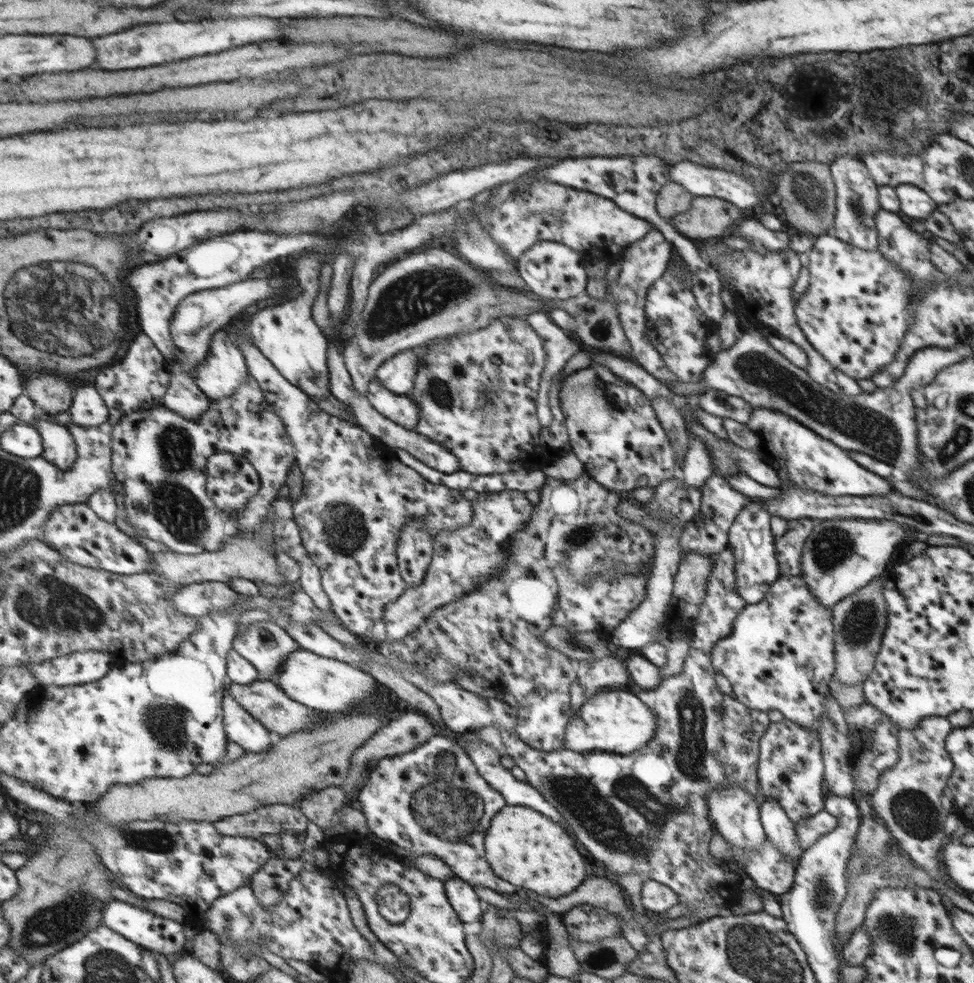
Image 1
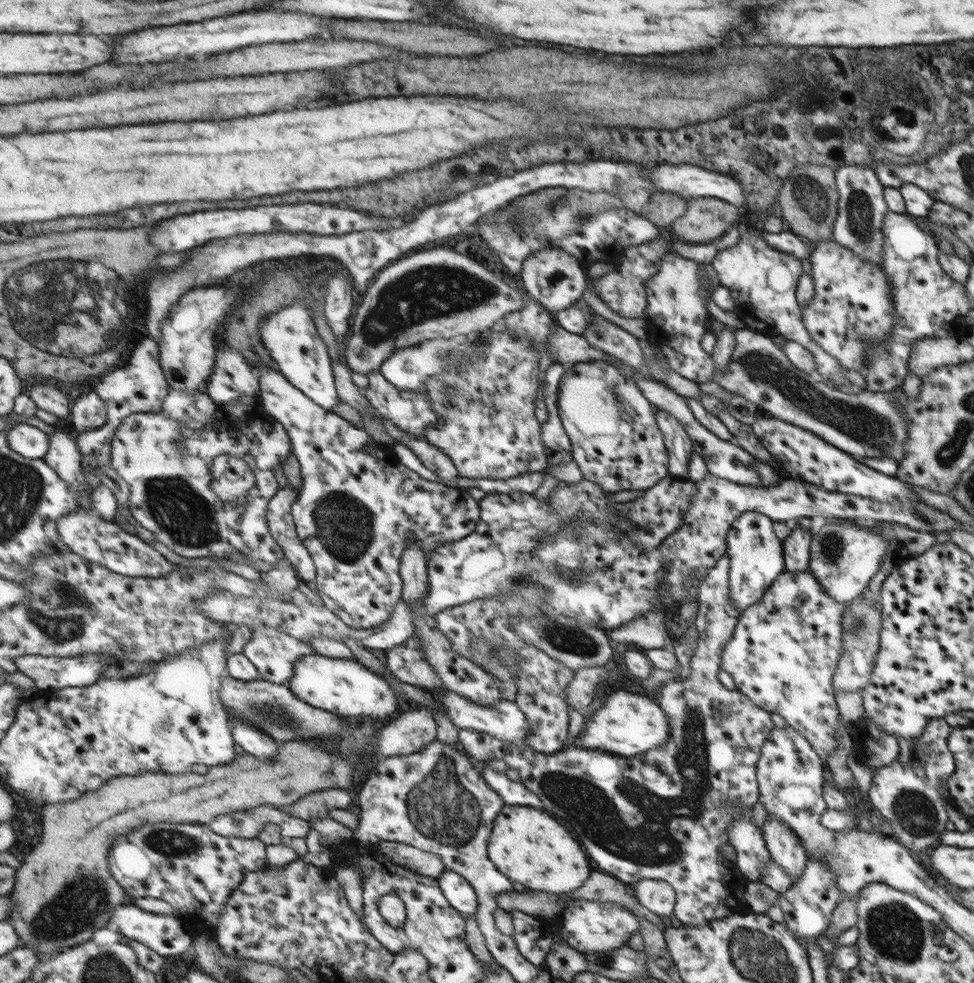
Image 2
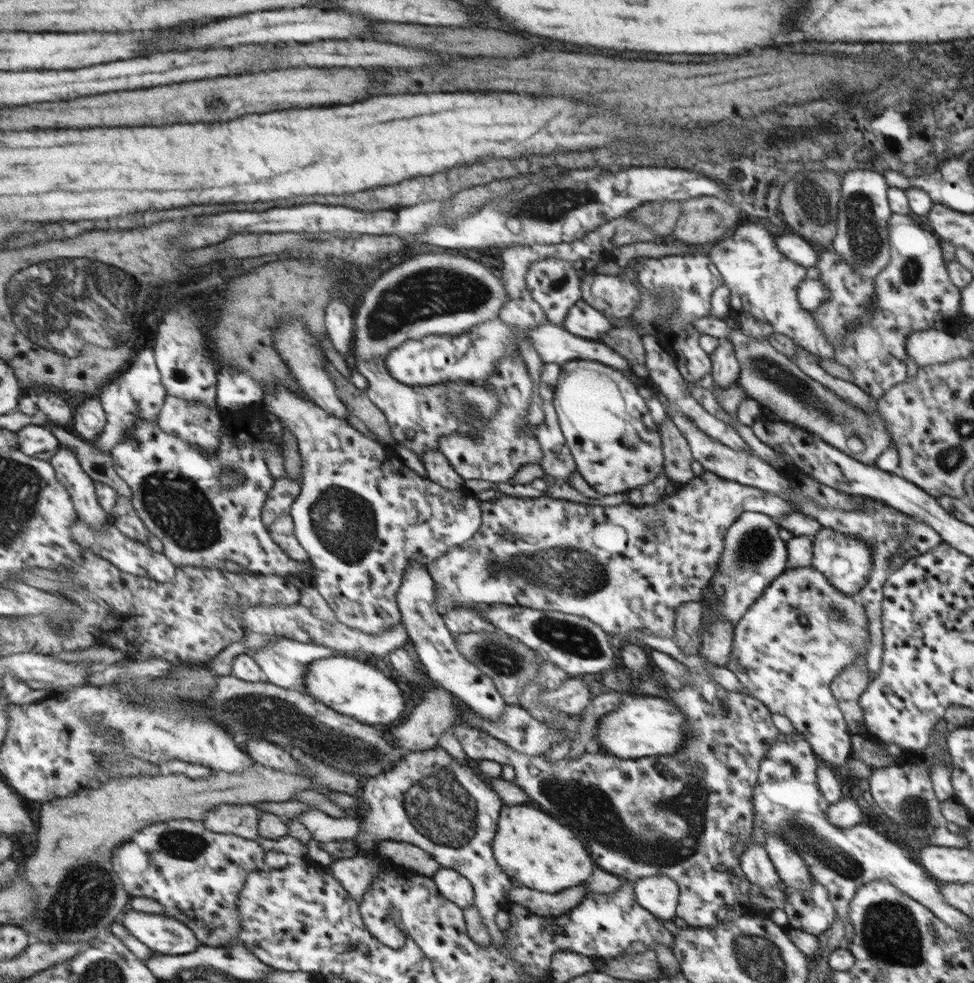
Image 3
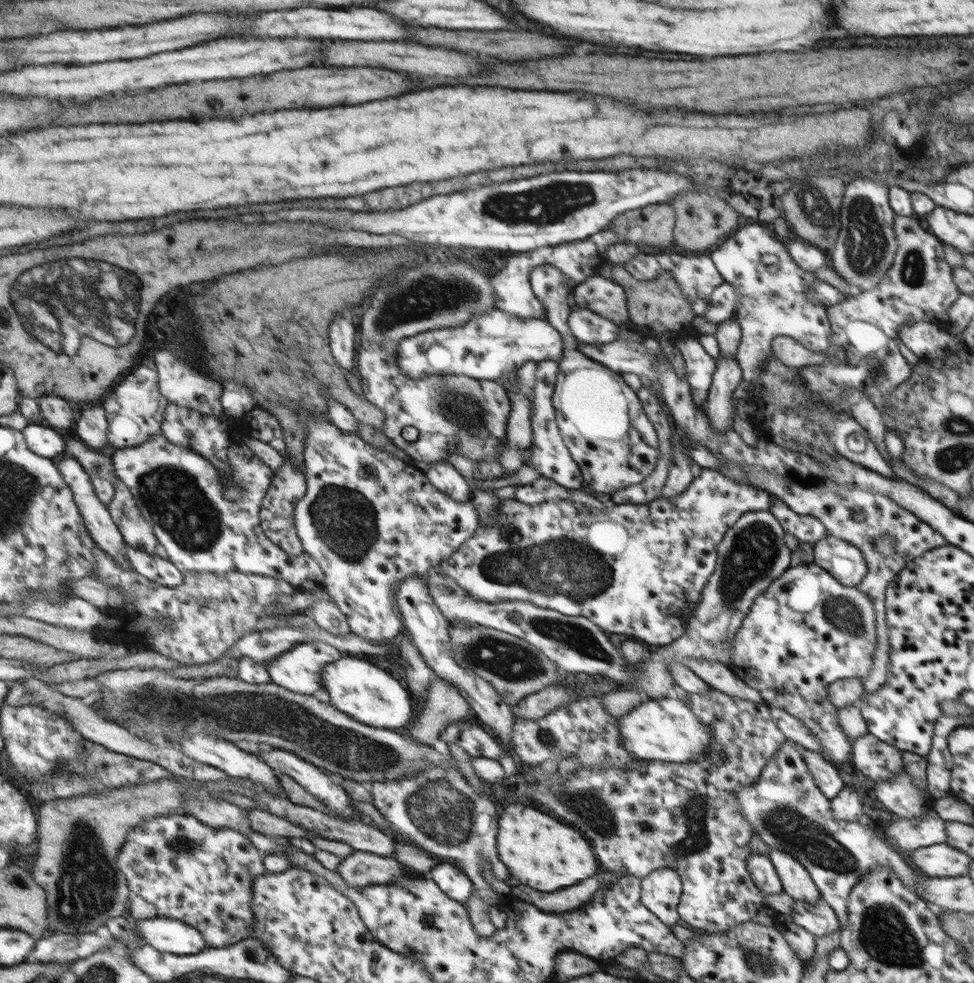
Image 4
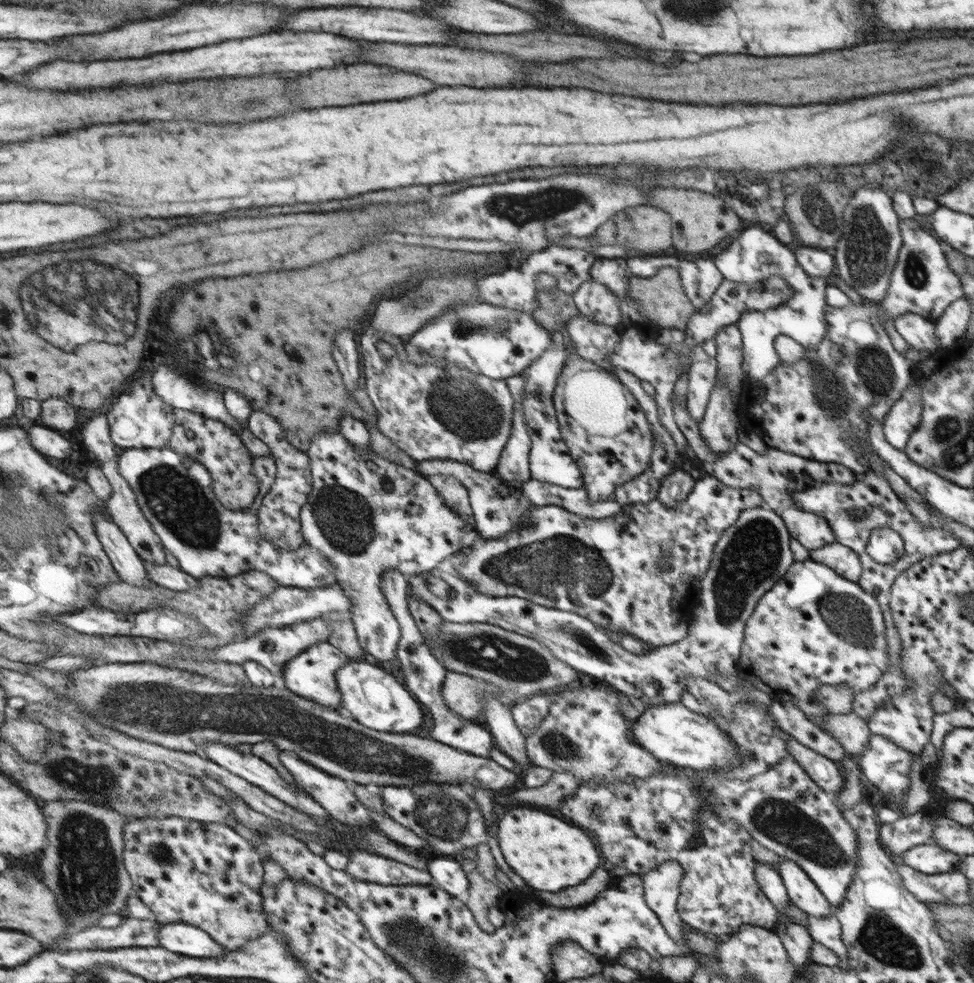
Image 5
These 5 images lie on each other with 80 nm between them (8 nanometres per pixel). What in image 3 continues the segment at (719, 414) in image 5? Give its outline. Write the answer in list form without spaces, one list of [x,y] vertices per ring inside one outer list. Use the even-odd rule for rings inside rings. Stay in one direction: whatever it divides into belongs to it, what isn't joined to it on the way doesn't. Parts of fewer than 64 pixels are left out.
[[[722,339],[714,348],[711,360],[714,363],[714,388],[723,389],[734,386],[740,373],[740,366],[729,339]]]

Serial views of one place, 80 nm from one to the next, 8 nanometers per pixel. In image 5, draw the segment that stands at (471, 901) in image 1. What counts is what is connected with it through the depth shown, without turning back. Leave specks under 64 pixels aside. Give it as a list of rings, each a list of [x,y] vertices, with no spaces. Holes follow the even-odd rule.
[[[437,856],[427,862],[427,872],[431,875],[433,884],[456,899],[464,898],[468,890],[469,882],[465,871],[465,864],[453,857]]]

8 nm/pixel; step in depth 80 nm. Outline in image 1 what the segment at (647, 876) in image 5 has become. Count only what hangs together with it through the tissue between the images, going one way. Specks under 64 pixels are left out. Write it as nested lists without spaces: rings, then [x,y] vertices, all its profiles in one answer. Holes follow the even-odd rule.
[[[644,878],[640,887],[641,906],[649,915],[665,913],[665,911],[679,902],[679,896],[674,890],[658,881]]]

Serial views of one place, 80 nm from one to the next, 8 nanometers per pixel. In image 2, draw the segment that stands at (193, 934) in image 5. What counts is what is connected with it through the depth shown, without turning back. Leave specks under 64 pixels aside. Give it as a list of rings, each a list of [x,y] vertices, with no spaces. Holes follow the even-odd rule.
[[[130,900],[113,911],[110,926],[131,940],[136,940],[163,958],[186,956],[192,952],[194,937],[185,929],[178,917],[145,912]]]

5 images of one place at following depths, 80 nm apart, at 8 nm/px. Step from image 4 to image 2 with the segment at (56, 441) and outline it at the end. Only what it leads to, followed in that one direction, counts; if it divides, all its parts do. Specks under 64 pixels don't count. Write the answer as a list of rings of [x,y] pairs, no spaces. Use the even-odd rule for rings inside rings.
[[[19,424],[7,431],[9,446],[30,459],[44,459],[50,451],[49,434],[37,426]]]

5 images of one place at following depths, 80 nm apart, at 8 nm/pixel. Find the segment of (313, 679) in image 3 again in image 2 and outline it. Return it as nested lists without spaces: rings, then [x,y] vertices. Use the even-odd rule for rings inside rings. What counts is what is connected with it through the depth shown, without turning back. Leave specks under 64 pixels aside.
[[[308,654],[296,662],[295,676],[289,682],[289,688],[297,696],[317,708],[334,712],[345,718],[367,721],[383,721],[391,718],[399,710],[397,692],[387,684],[383,677],[353,659],[340,659],[321,654]]]

